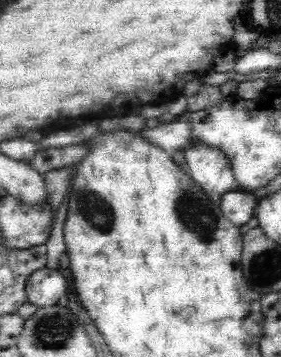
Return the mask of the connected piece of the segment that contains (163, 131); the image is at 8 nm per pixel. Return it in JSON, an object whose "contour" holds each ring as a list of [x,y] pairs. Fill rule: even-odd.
{"contour":[[[184,114],[178,121],[159,124],[154,128],[144,127],[141,131],[147,136],[149,144],[156,145],[157,148],[167,151],[169,154],[190,147],[191,124]]]}

